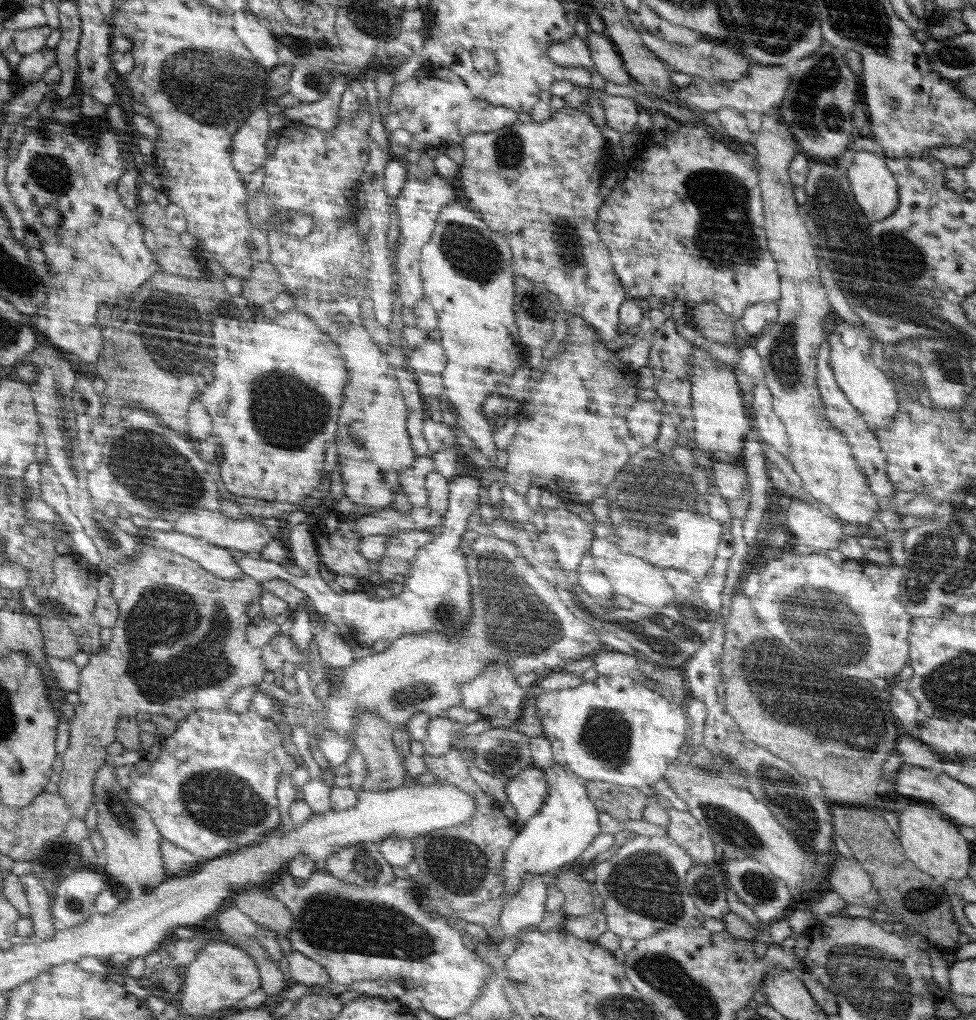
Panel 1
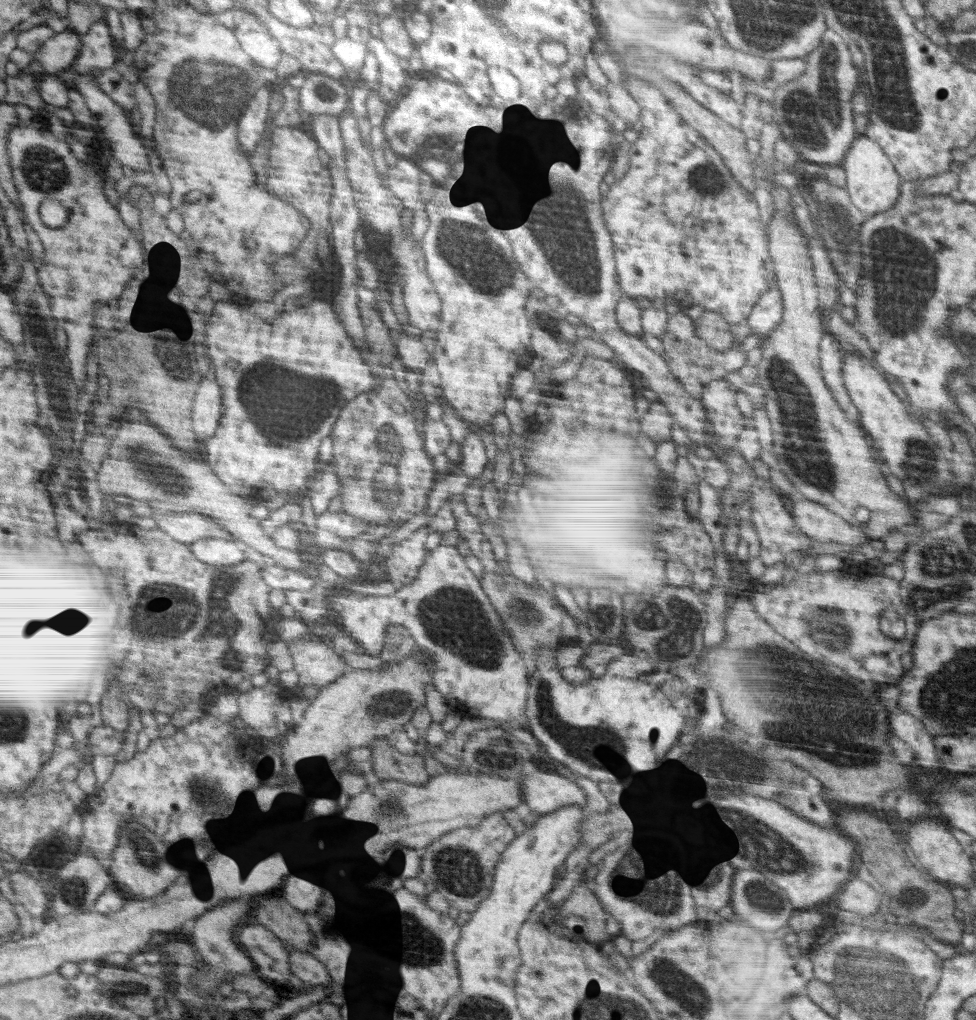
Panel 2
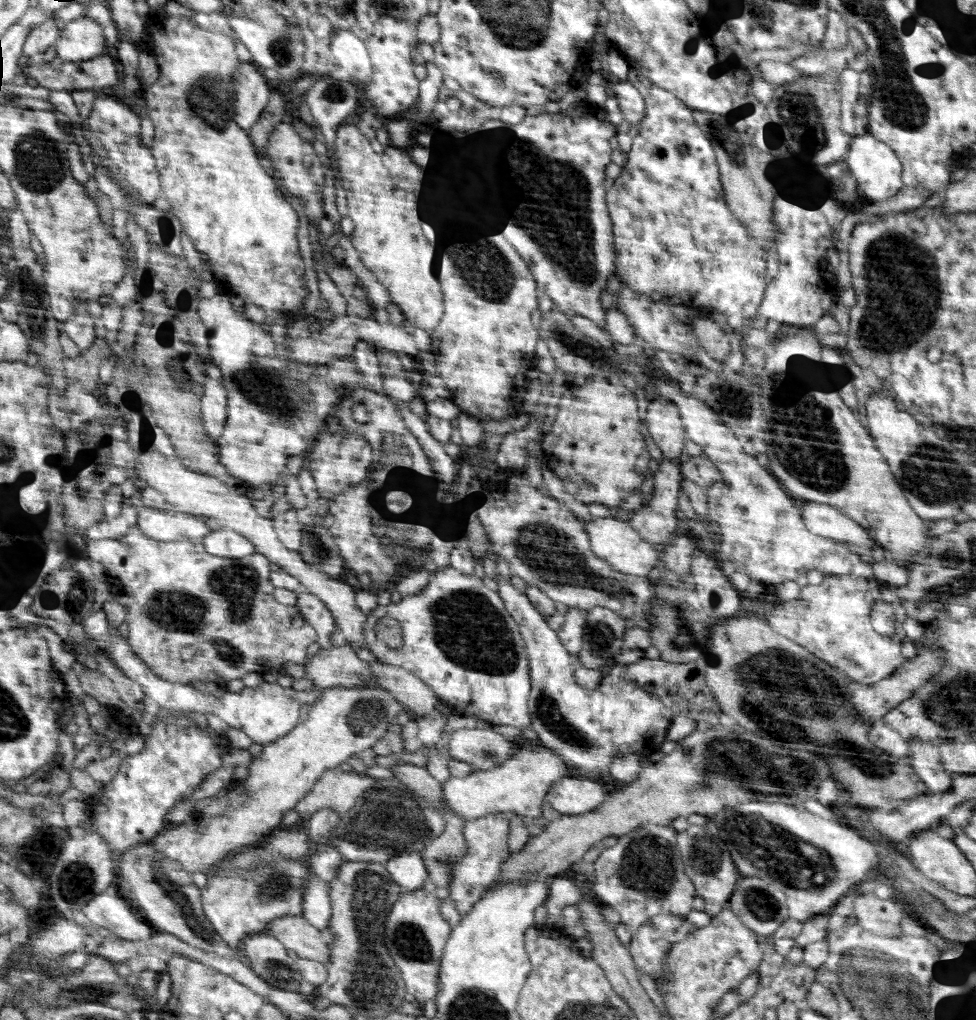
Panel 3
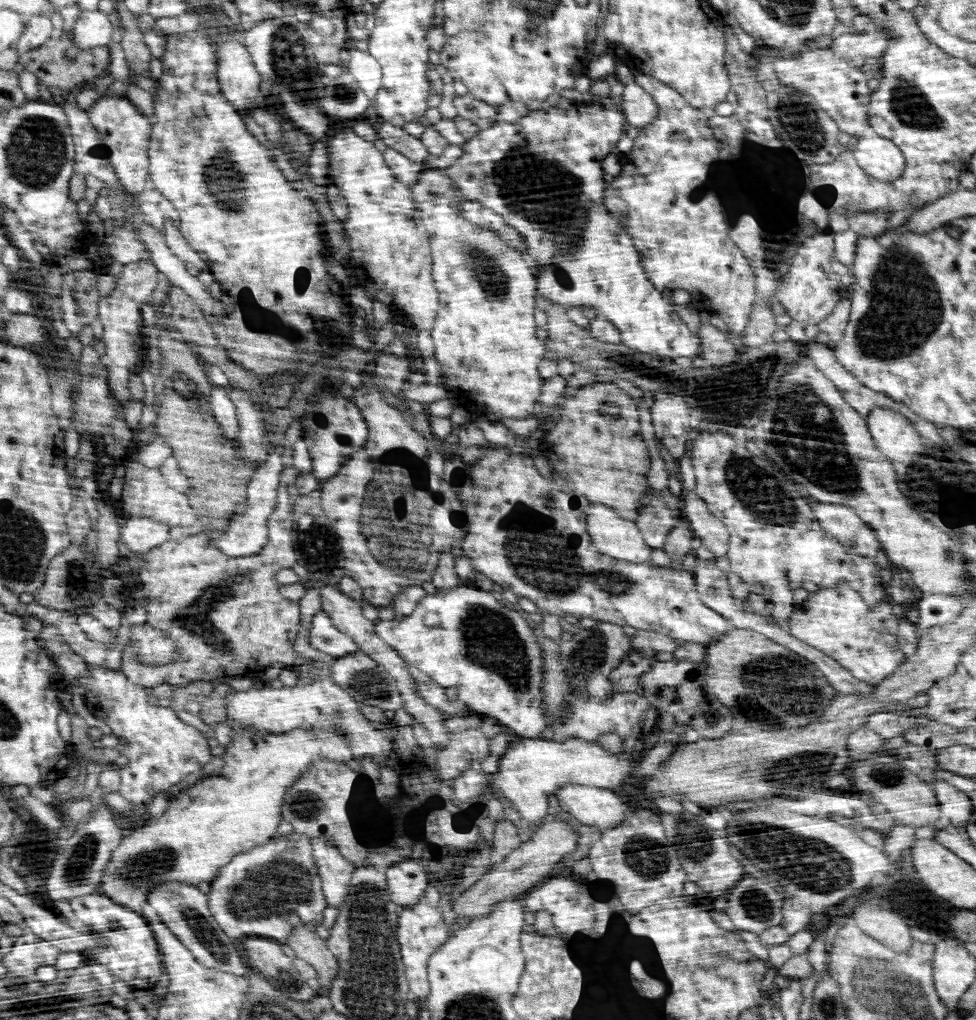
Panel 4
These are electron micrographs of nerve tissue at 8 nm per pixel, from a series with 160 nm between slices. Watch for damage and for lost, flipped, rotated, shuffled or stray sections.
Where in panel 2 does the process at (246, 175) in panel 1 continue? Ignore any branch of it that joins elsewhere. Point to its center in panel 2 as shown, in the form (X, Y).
(251, 130)

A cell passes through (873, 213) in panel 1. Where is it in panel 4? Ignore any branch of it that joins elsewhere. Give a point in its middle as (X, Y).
(881, 158)

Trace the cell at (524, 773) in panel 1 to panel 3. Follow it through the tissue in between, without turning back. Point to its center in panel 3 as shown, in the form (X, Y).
(574, 795)

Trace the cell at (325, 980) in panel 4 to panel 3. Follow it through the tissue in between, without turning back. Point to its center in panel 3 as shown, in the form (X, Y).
(303, 939)

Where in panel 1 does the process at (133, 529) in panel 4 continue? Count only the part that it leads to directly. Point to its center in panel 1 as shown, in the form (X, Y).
(213, 528)

